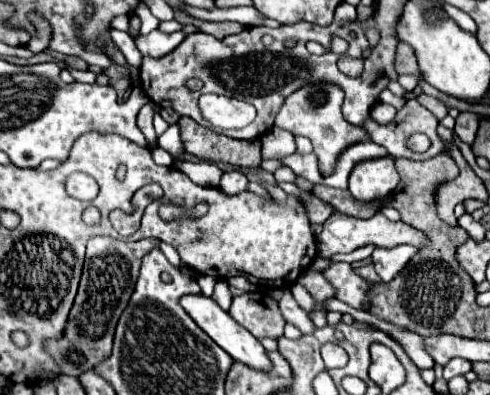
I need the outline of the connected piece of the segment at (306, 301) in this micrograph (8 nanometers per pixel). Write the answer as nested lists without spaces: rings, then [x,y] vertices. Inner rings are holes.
[[[294,284],[294,286],[292,286],[292,296],[294,296],[294,300],[300,304],[300,308],[304,308],[308,314],[314,312],[314,308],[316,308],[316,300],[312,298],[312,294],[310,294],[304,286]]]

